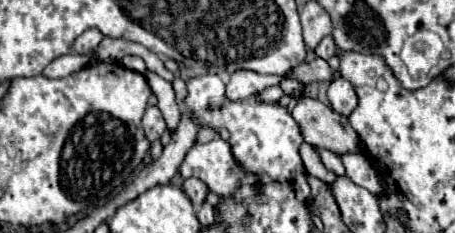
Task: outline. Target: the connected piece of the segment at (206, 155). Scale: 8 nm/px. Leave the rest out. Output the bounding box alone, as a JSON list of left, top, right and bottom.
[181,139,251,197]

